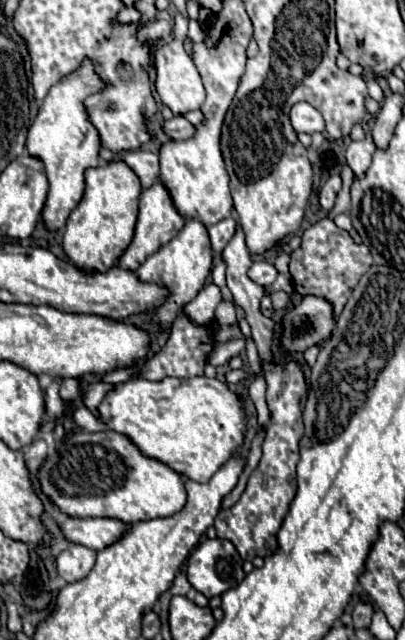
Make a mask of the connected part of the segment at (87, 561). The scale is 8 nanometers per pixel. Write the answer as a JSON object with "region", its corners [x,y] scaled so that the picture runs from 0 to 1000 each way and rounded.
{"region":[[[178,848],[138,870],[138,889],[148,902],[158,902],[168,911],[183,911],[217,898],[217,892],[232,886],[232,877],[237,861]]]}

